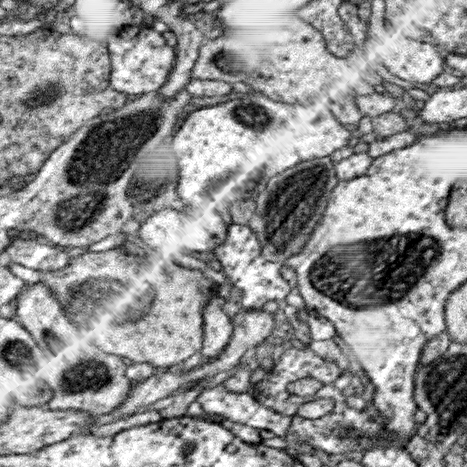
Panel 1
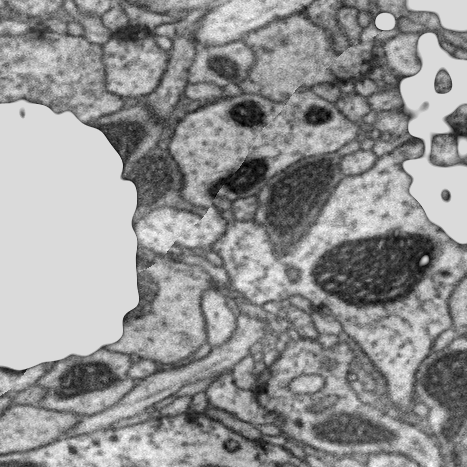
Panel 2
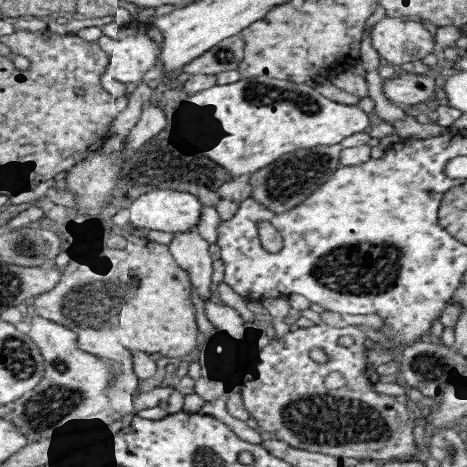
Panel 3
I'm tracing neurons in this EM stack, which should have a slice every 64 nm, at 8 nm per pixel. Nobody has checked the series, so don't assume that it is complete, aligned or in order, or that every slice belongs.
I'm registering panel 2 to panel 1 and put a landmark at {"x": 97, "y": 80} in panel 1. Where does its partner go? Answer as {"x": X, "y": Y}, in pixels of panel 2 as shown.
{"x": 94, "y": 83}

